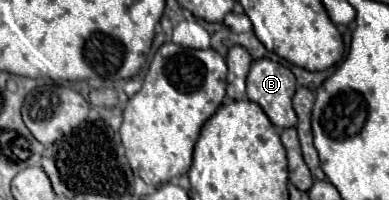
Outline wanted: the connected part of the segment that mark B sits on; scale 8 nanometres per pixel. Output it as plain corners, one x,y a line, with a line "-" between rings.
258,59
250,67
246,85
248,99
258,103
278,129
296,125
298,119
292,107
296,77
288,67
272,59

